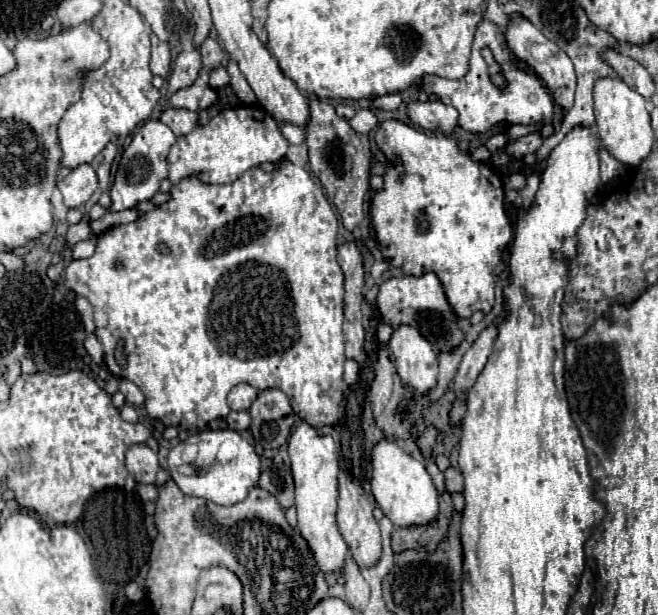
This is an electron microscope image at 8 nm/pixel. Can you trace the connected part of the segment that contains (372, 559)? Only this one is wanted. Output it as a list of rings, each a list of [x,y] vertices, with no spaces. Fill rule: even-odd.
[[[342,472],[340,474],[340,496],[338,496],[338,528],[342,538],[346,540],[352,558],[360,568],[372,568],[372,564],[378,564],[382,556],[382,542],[380,542],[380,530],[378,522],[372,516],[372,504],[362,490],[360,484],[352,482],[352,478]]]

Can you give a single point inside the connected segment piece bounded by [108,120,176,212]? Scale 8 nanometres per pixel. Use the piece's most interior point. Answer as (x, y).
(143, 166)

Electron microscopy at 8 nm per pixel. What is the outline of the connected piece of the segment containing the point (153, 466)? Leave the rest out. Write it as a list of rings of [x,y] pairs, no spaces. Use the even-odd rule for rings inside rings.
[[[132,444],[126,452],[126,468],[136,478],[136,482],[142,484],[154,484],[156,470],[158,470],[158,458],[148,444]]]

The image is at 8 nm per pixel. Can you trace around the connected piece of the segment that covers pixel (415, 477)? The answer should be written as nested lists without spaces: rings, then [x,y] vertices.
[[[380,440],[372,454],[370,454],[372,474],[370,474],[370,488],[378,508],[384,512],[386,518],[392,520],[394,526],[412,526],[412,524],[426,524],[436,518],[438,514],[438,492],[436,486],[426,472],[424,464],[414,460],[408,452],[404,452],[398,442],[394,440]]]

